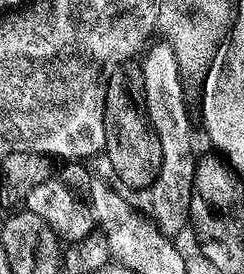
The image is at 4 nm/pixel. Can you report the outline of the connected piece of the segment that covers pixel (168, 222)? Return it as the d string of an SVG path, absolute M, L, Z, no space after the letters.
M151 43L140 60L144 74L144 96L146 113L150 125L154 127L160 142L160 170L156 178L146 188L133 193L132 203L142 215L146 216L166 238L174 238L182 227L187 227L190 211L190 191L194 185L194 124L186 109L187 85L180 74L180 66L174 61L171 49L165 43Z

